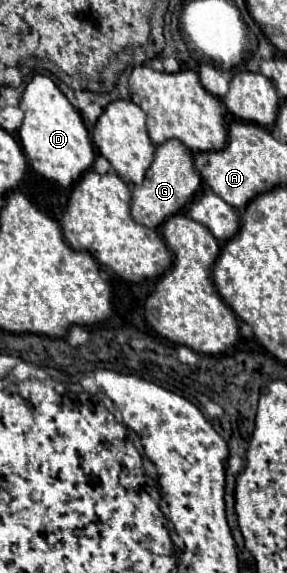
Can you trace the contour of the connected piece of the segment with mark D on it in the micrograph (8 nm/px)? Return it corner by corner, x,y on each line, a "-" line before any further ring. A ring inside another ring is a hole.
36,74
26,86
20,98
20,110
24,112
24,120
18,136
26,158
30,160
30,166
62,188
76,184
80,176
94,164
94,144
80,112
74,110
74,106
58,90
58,86
42,74

